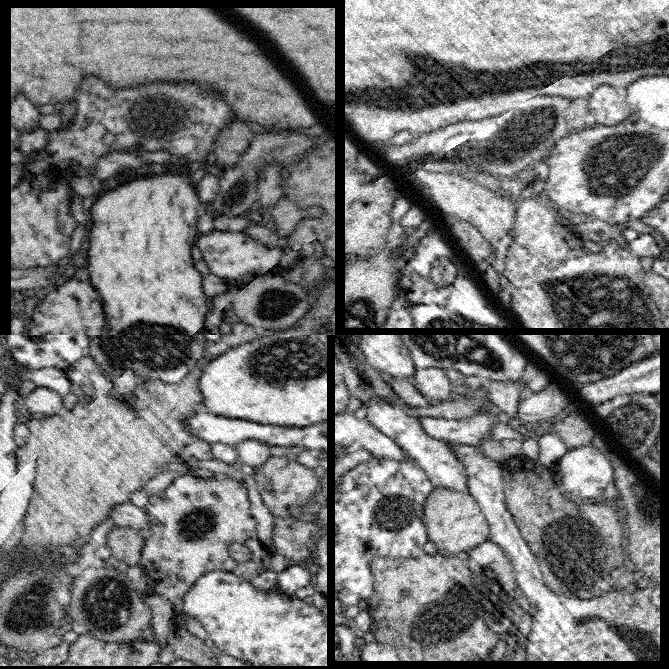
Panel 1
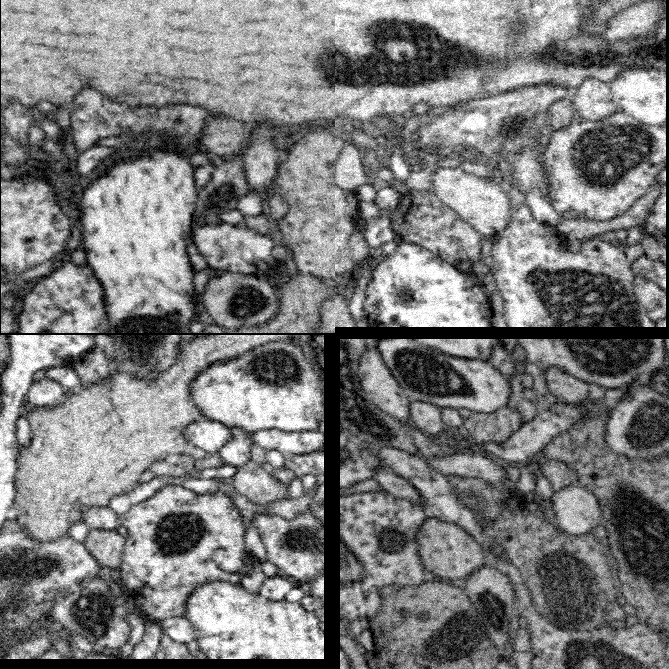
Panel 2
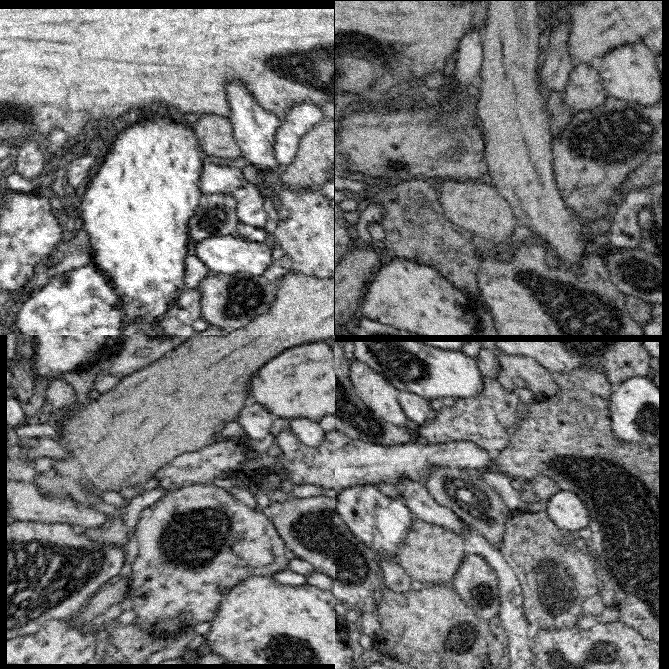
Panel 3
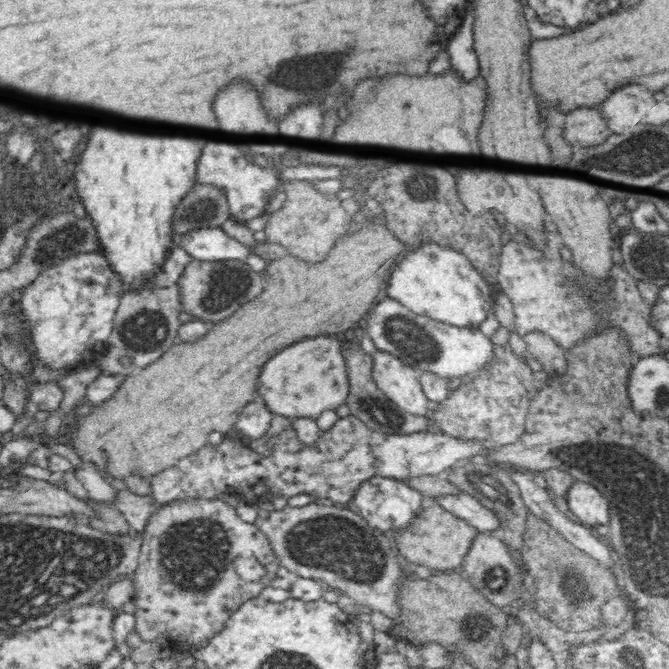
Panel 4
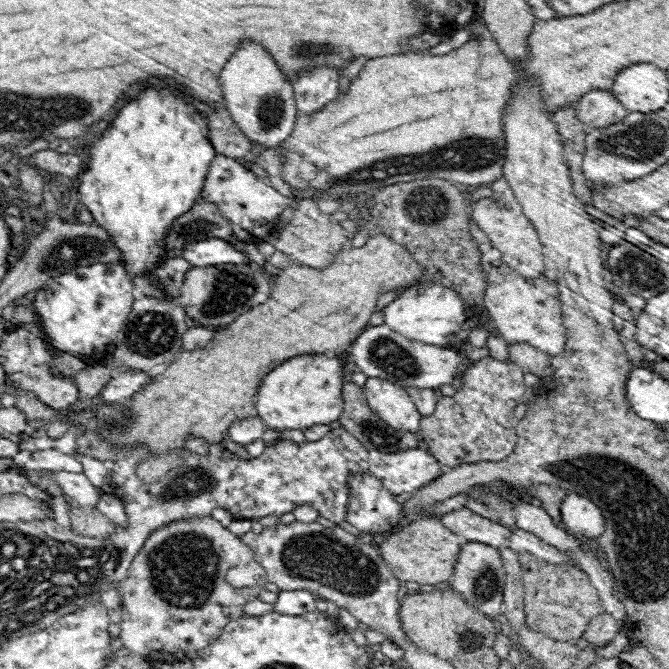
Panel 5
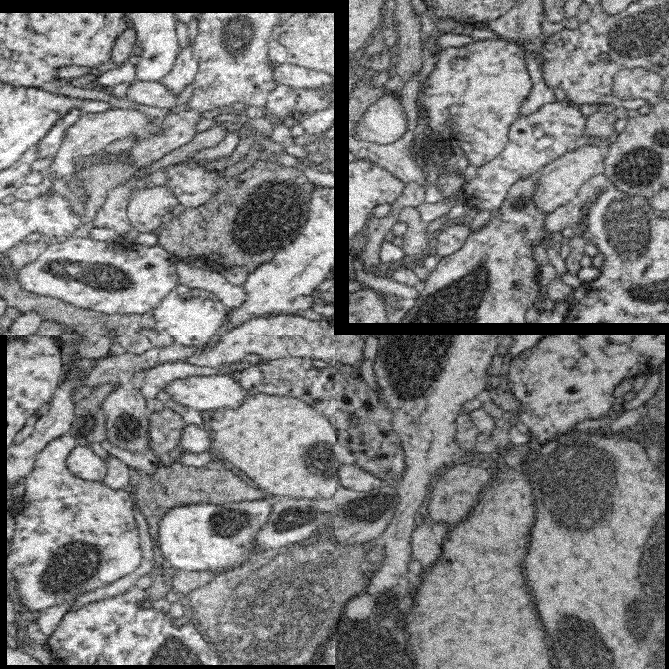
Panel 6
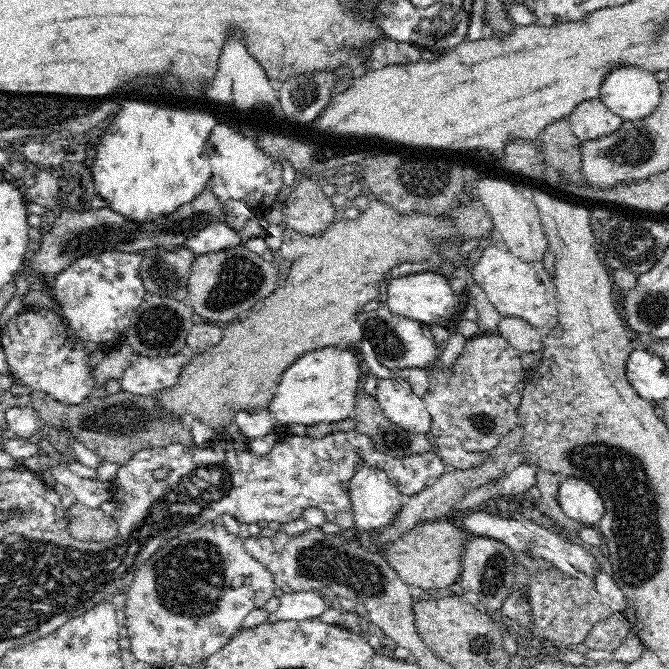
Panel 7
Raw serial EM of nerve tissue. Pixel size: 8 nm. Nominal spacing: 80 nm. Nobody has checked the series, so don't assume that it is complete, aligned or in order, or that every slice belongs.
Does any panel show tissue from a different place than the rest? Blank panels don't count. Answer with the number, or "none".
6

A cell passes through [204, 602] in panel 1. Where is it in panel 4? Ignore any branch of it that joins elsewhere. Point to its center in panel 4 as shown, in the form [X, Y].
[293, 654]

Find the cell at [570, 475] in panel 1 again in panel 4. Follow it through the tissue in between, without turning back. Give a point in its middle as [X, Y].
[589, 507]

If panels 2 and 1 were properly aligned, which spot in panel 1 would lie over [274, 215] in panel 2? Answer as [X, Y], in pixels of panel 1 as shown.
[279, 226]

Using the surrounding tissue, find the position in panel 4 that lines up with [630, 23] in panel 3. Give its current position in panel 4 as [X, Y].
[631, 64]

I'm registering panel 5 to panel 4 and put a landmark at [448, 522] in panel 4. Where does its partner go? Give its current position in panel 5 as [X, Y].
[438, 535]

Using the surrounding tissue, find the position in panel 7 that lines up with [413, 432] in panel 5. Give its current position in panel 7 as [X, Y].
[421, 431]

